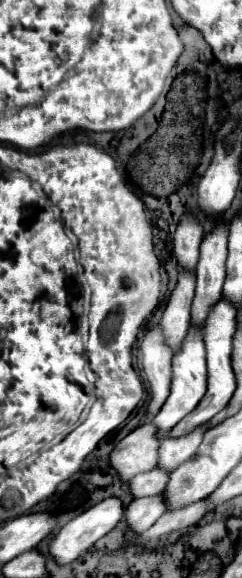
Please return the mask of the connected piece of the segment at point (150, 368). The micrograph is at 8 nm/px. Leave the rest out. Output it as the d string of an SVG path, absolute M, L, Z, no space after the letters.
M160 323L146 331L140 349L142 349L144 373L152 387L152 401L148 405L146 421L152 421L170 393L170 375L172 375L170 373L172 351L164 347L164 331L160 331Z

